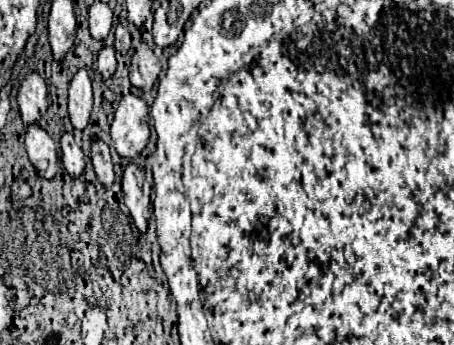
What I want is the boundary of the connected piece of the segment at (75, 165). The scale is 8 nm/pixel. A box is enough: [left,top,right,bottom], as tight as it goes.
[60,133,86,177]

